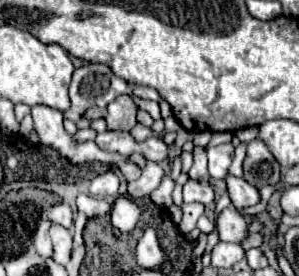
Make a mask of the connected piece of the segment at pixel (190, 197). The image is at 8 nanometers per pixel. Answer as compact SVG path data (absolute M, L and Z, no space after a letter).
M189 180L183 186L183 204L201 202L201 204L213 204L213 188L199 180Z

